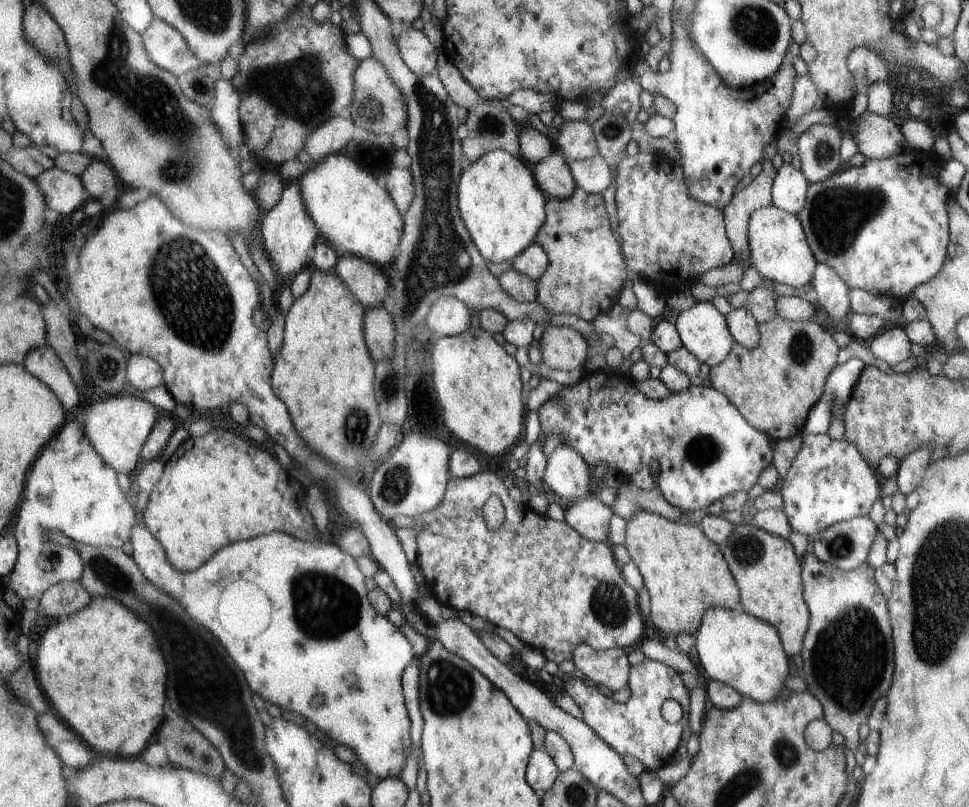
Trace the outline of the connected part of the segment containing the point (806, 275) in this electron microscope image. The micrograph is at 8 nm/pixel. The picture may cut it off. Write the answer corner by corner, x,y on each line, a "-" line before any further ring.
776,206
760,208
750,216
749,244
751,266
767,282
786,284
800,289
810,283
816,272
818,260
814,258
814,254
810,250
810,244
806,241
799,219

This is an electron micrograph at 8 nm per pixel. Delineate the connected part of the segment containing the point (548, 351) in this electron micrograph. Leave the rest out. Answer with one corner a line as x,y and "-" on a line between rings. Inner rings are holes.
547,326
544,338
541,341
543,362
556,370
571,371
580,368
584,373
588,365
588,352
590,345
582,332
570,328
570,326

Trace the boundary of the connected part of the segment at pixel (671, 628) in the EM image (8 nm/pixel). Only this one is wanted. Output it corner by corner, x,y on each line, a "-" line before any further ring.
642,510
627,521
625,547
644,576
646,587
651,595
652,620
658,629
677,636
683,633
695,636
701,629
701,621
705,617
706,610
721,607
726,610
743,611
738,584
730,573
721,548
706,538
701,528
688,523
684,524
682,520
676,522
660,514

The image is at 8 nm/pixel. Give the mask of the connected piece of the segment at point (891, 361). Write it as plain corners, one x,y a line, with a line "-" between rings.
891,327
881,331
870,344
870,350
876,359
887,362
890,367
908,359
913,359
911,341
904,334
904,330

